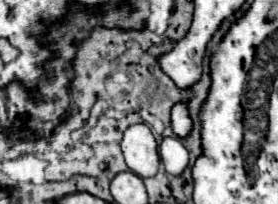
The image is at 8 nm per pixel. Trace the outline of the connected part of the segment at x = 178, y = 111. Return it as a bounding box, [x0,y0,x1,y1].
[172,104,192,138]

